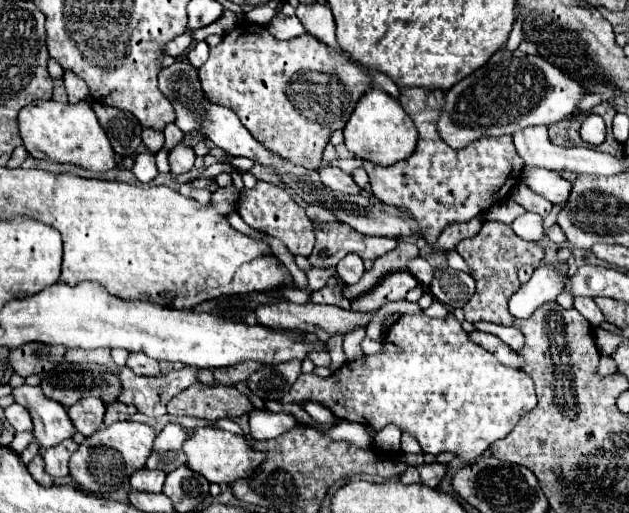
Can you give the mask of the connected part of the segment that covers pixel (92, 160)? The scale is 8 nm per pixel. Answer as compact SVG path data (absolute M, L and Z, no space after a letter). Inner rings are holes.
M50 99L26 105L18 115L18 129L24 149L36 159L52 163L70 163L88 171L108 171L116 167L110 141L102 131L88 101L70 105L70 103L56 103Z

